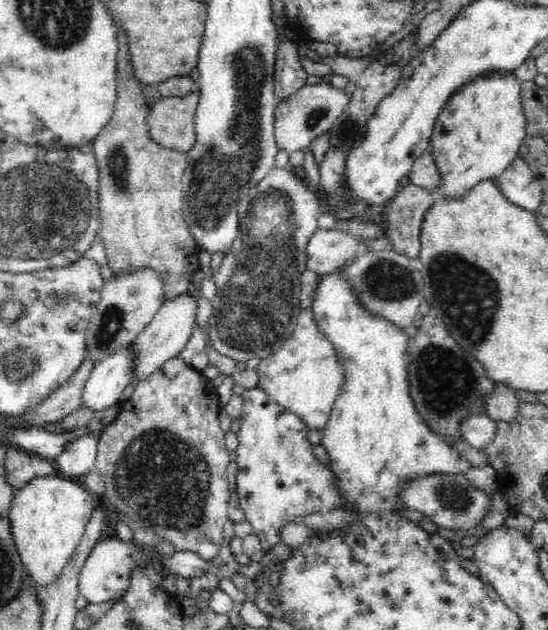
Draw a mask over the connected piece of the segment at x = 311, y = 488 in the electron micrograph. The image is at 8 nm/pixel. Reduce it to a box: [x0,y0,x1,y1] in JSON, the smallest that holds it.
[236,386,344,554]

